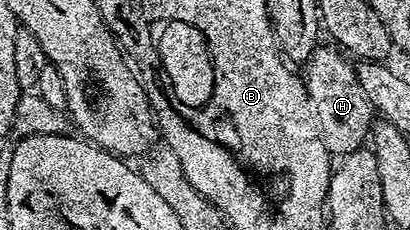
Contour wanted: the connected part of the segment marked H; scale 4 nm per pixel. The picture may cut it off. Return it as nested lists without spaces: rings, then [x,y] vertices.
[[[317,44],[308,61],[303,63],[302,81],[318,112],[318,124],[322,128],[329,154],[343,156],[361,149],[369,141],[369,130],[374,123],[374,107],[358,80],[353,59],[343,49],[327,45]]]

